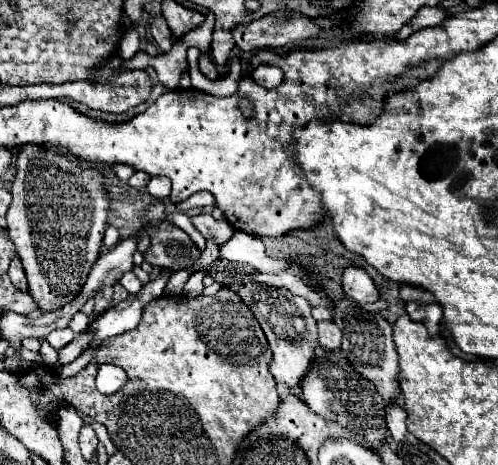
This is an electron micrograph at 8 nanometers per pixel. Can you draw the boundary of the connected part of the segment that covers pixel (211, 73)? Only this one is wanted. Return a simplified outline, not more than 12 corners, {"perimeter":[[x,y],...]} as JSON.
{"perimeter":[[207,51],[199,55],[199,69],[209,79],[219,79]]}

